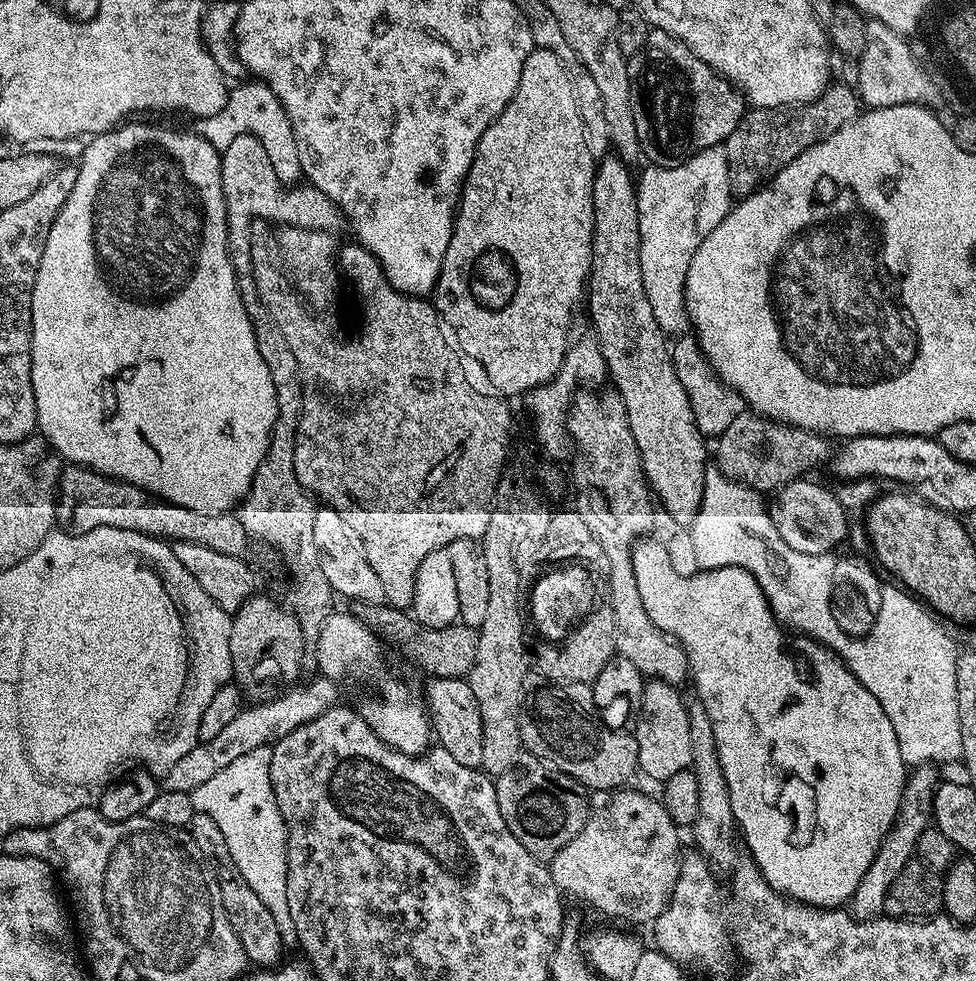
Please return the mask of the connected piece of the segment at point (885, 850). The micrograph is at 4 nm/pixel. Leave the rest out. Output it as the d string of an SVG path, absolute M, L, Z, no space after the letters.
M919 765L905 779L895 828L885 836L878 854L874 854L874 862L870 862L870 870L862 874L862 882L858 882L858 890L854 890L852 895L850 911L857 920L870 920L884 912L884 903L890 885L893 884L894 878L898 878L898 874L902 874L902 866L909 864L915 857L918 838L924 833L925 828L929 827L932 820L934 789L940 782L937 772L939 771L933 765Z

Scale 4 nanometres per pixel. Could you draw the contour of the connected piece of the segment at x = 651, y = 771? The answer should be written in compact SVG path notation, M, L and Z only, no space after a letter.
M652 678L645 683L644 695L638 701L640 717L636 720L634 735L638 742L639 771L657 782L668 780L670 774L685 771L692 763L688 704L680 697L680 691L677 685Z

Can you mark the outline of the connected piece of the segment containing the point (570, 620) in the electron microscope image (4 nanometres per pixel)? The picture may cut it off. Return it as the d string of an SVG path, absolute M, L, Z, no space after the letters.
M564 566L561 572L548 572L532 588L532 616L530 612L530 624L536 627L536 632L540 635L538 638L540 644L547 647L561 647L562 642L571 636L576 636L584 624L588 624L596 612L609 607L608 593L603 587L600 588L592 581L592 576L587 572L584 566Z

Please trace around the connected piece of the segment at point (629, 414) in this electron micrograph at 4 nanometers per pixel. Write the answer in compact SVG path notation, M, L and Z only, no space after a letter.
M603 156L596 166L596 177L592 183L594 202L594 234L592 235L592 272L586 285L586 308L592 315L596 327L595 339L608 367L608 376L615 391L620 393L626 406L626 418L634 434L634 442L640 451L644 467L644 479L655 499L677 520L680 526L687 525L702 506L704 470L710 460L710 448L705 436L700 433L690 410L690 398L678 382L674 370L672 349L666 333L658 326L654 310L650 310L650 298L646 298L646 286L642 286L642 258L640 257L640 231L638 230L638 202L634 172L619 156Z

